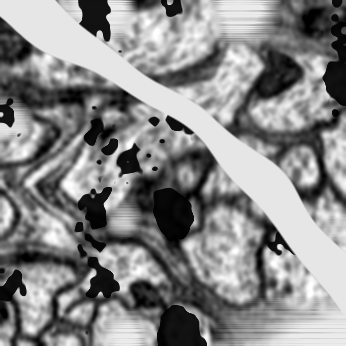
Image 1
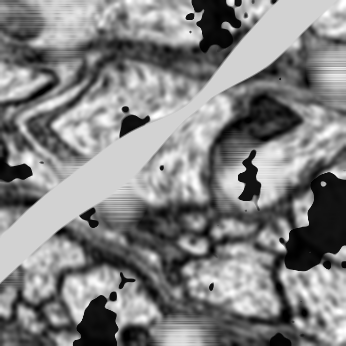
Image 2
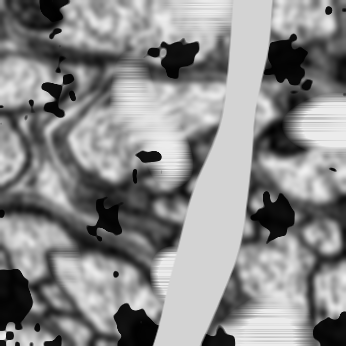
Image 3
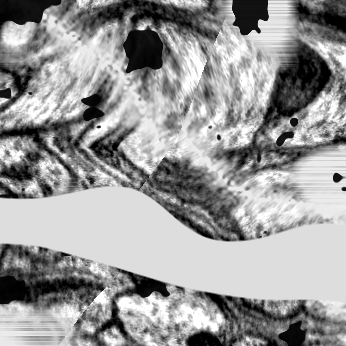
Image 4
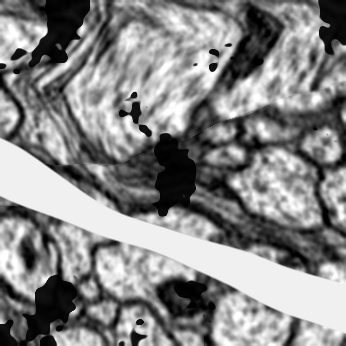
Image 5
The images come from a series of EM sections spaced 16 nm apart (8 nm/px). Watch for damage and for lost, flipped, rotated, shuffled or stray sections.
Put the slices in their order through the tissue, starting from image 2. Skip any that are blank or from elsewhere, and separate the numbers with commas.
2, 3, 1, 4, 5

